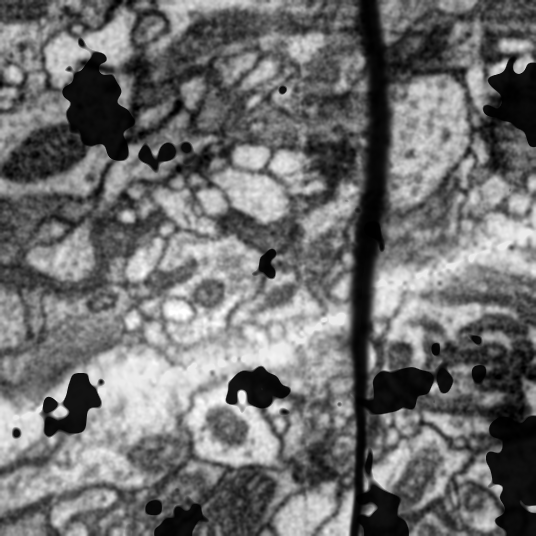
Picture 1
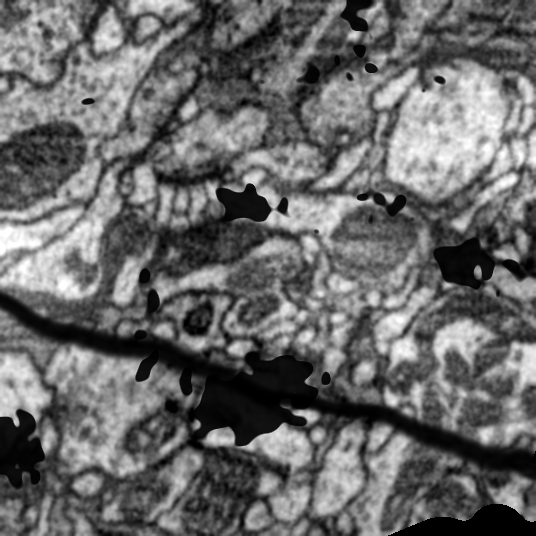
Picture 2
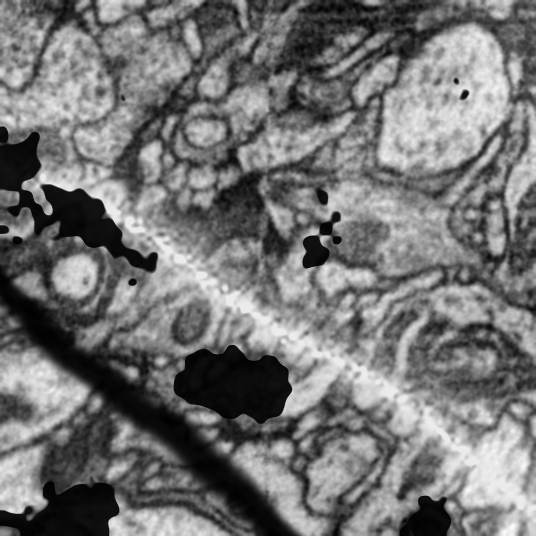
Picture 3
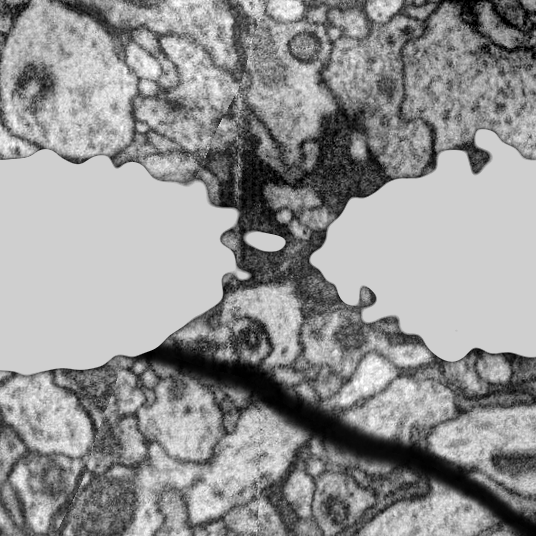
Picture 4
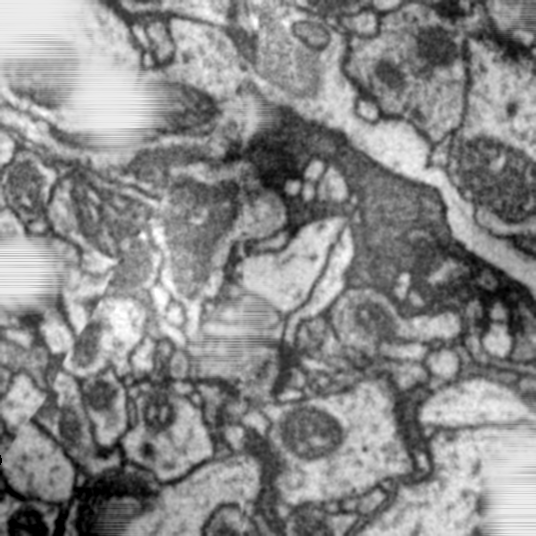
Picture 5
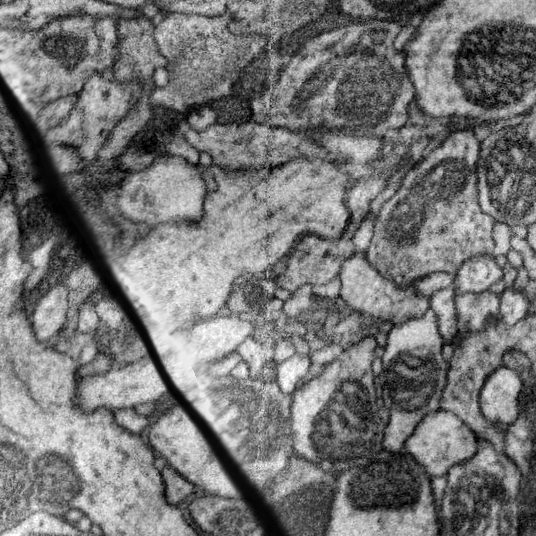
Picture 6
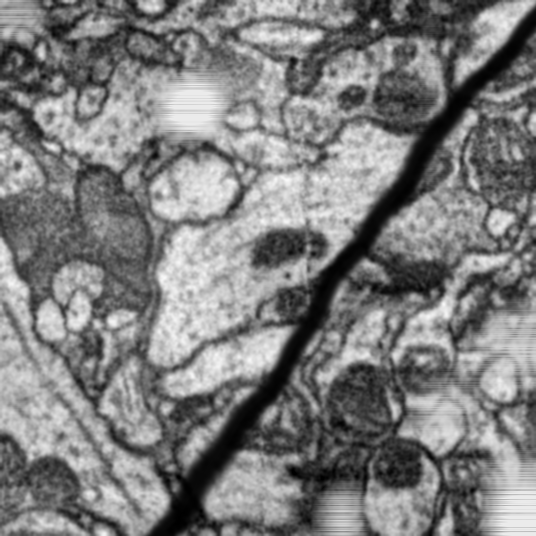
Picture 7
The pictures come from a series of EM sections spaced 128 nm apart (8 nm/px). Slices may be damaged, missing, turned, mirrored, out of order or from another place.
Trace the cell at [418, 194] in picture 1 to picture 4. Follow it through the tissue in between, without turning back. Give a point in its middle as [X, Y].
[84, 106]

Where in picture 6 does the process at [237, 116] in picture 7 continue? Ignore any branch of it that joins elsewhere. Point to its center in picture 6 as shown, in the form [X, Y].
[200, 120]

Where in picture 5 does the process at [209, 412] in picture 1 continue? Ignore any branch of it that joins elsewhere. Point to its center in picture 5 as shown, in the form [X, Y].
[113, 535]

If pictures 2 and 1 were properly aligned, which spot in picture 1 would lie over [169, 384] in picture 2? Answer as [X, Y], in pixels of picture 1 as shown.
[187, 405]

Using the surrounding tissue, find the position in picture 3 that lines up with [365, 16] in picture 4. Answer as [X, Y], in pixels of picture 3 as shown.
[139, 2]

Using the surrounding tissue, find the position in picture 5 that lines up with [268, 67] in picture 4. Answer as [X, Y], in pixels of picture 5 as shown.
[272, 53]

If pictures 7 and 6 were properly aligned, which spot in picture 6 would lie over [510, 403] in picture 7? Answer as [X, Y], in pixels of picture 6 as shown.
[505, 409]

